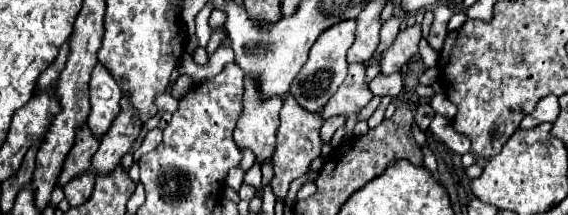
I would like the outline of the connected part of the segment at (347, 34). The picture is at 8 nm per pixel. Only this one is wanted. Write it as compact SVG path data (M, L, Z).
M343 21L337 23L335 27L331 27L331 31L323 31L323 35L315 41L315 45L309 51L309 59L307 63L301 67L299 75L295 77L295 83L291 83L291 91L289 95L295 97L295 101L311 113L317 113L325 107L325 103L329 101L329 97L339 89L339 85L343 83L345 75L347 75L347 49L353 45L355 39L355 21Z

